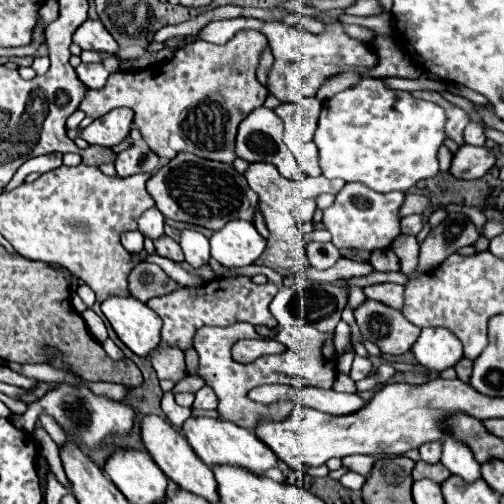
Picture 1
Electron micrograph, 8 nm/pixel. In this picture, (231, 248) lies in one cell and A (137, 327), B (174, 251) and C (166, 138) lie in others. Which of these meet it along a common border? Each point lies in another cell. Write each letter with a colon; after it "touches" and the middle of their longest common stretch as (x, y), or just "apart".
A: apart
B: apart
C: apart

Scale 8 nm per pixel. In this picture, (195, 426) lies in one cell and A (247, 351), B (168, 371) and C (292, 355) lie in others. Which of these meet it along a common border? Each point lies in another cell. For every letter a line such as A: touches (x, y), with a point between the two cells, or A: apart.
A: apart
B: apart
C: touches (236, 424)

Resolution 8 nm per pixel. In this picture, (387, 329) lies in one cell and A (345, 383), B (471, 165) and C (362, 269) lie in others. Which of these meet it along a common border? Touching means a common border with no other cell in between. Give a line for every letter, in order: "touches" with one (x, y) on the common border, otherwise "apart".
A: apart
B: apart
C: apart

